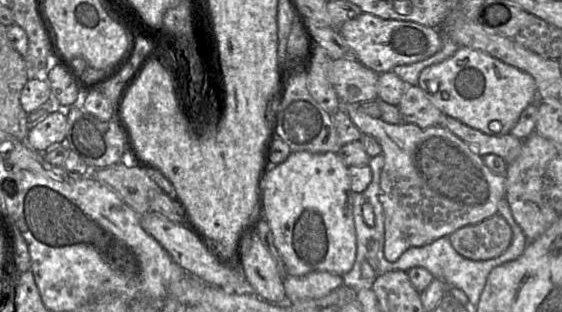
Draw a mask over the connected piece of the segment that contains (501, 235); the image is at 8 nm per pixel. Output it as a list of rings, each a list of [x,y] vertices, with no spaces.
[[[496,213],[476,224],[466,225],[449,235],[454,249],[463,257],[483,261],[500,256],[510,245],[512,230]]]

